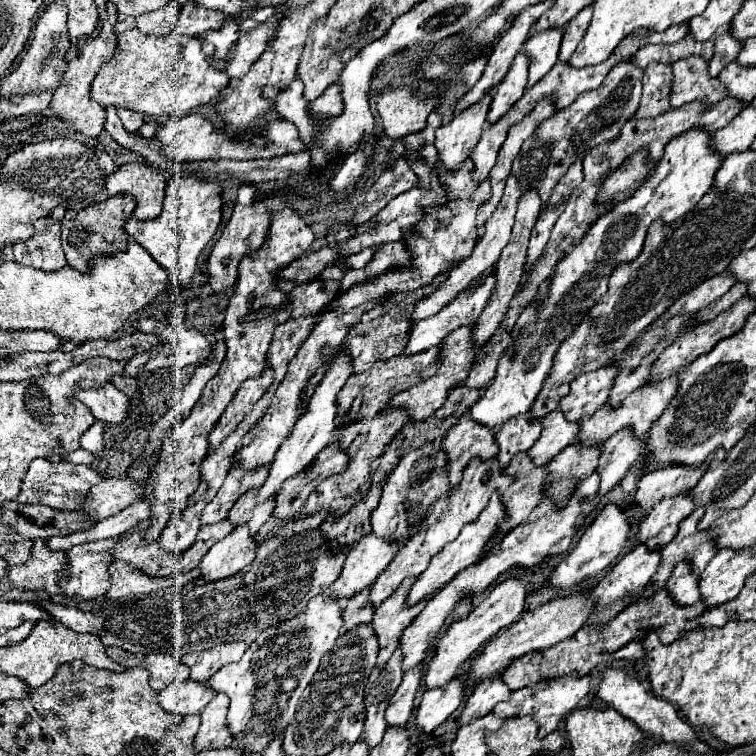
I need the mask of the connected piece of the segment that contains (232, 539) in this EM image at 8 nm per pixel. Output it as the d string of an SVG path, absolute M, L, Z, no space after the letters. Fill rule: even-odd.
M247 526L235 528L227 538L217 542L201 560L199 570L205 582L223 580L243 570L257 554L257 536Z

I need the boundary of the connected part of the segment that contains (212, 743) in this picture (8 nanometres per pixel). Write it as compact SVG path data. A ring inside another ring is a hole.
M217 694L209 706L201 712L201 728L195 736L195 748L211 750L211 748L227 748L233 742L233 734L227 728L227 708L229 698L225 694Z

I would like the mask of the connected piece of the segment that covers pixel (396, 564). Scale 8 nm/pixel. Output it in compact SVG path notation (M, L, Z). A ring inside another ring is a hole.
M491 458L487 462L483 460L473 460L467 470L465 476L461 480L461 484L445 498L441 498L437 504L433 504L431 514L425 522L425 526L421 526L421 530L417 530L417 534L413 534L413 538L409 538L409 542L405 542L405 546L401 548L401 552L393 558L393 562L387 566L387 570L375 580L375 584L371 586L371 602L373 606L379 606L385 598L389 598L389 594L393 594L393 590L397 590L397 586L407 578L407 576L419 576L427 570L431 558L443 550L445 544L453 542L457 538L457 534L461 532L461 526L473 522L479 518L481 510L489 504L489 498L493 492L499 492L499 488L507 488L513 478L509 478L507 474L501 474L501 466L497 462L497 458Z

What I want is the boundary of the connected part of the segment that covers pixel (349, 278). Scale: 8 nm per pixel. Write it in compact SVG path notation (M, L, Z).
M349 270L345 276L343 276L343 280L341 280L341 292L345 292L345 290L349 290L351 286L355 286L357 282L361 282L361 280L365 280L367 278L367 272L365 270Z

